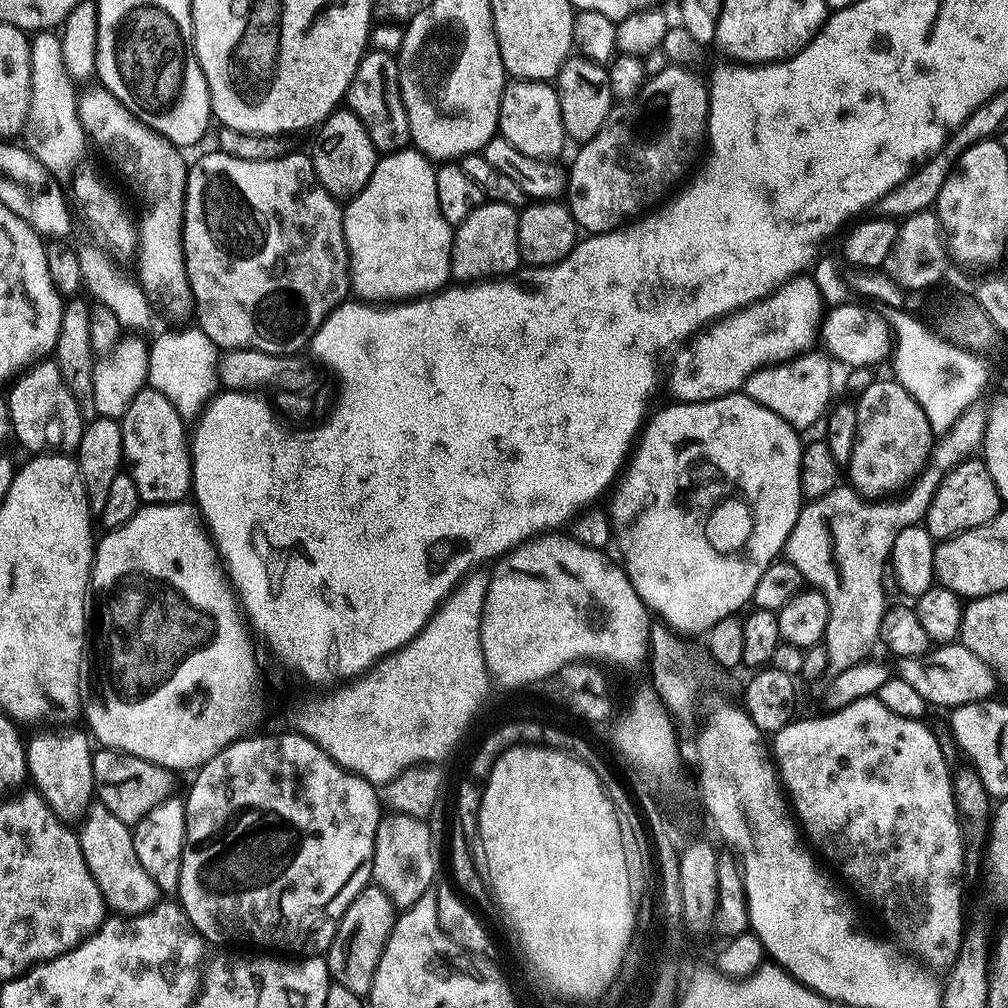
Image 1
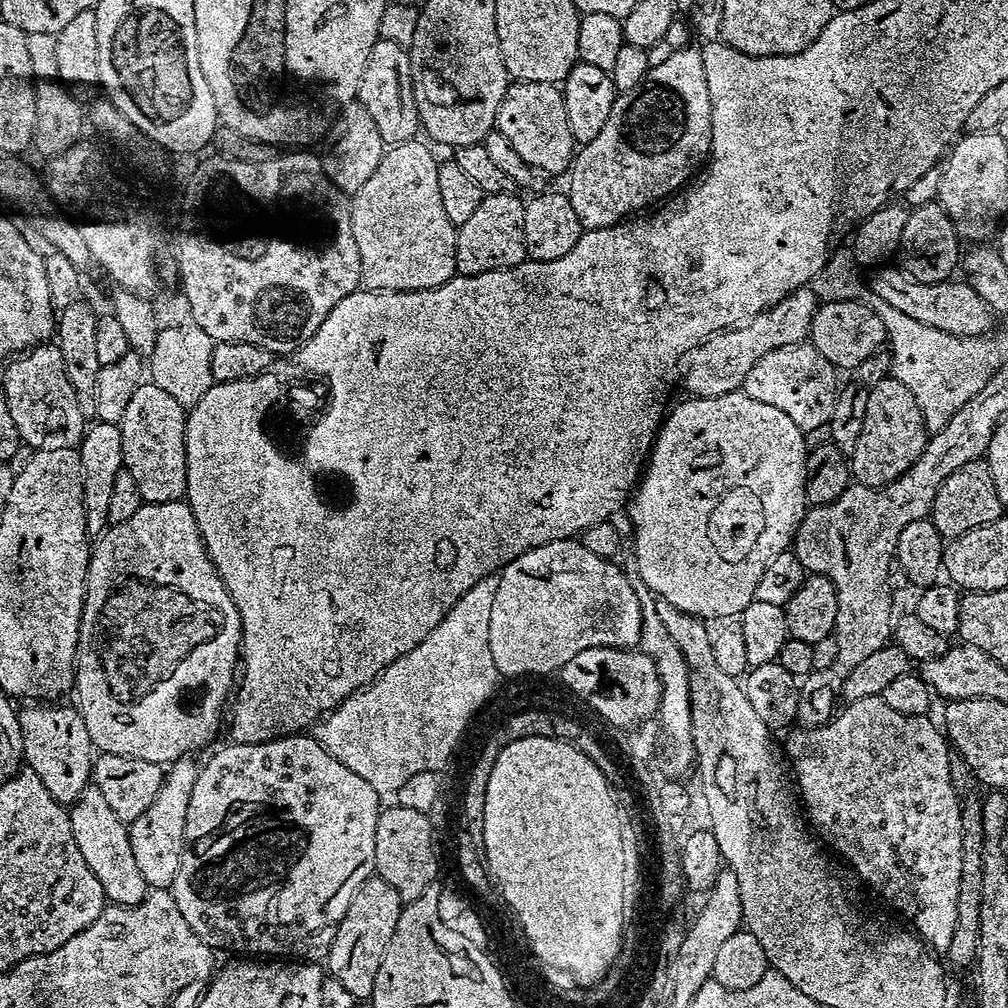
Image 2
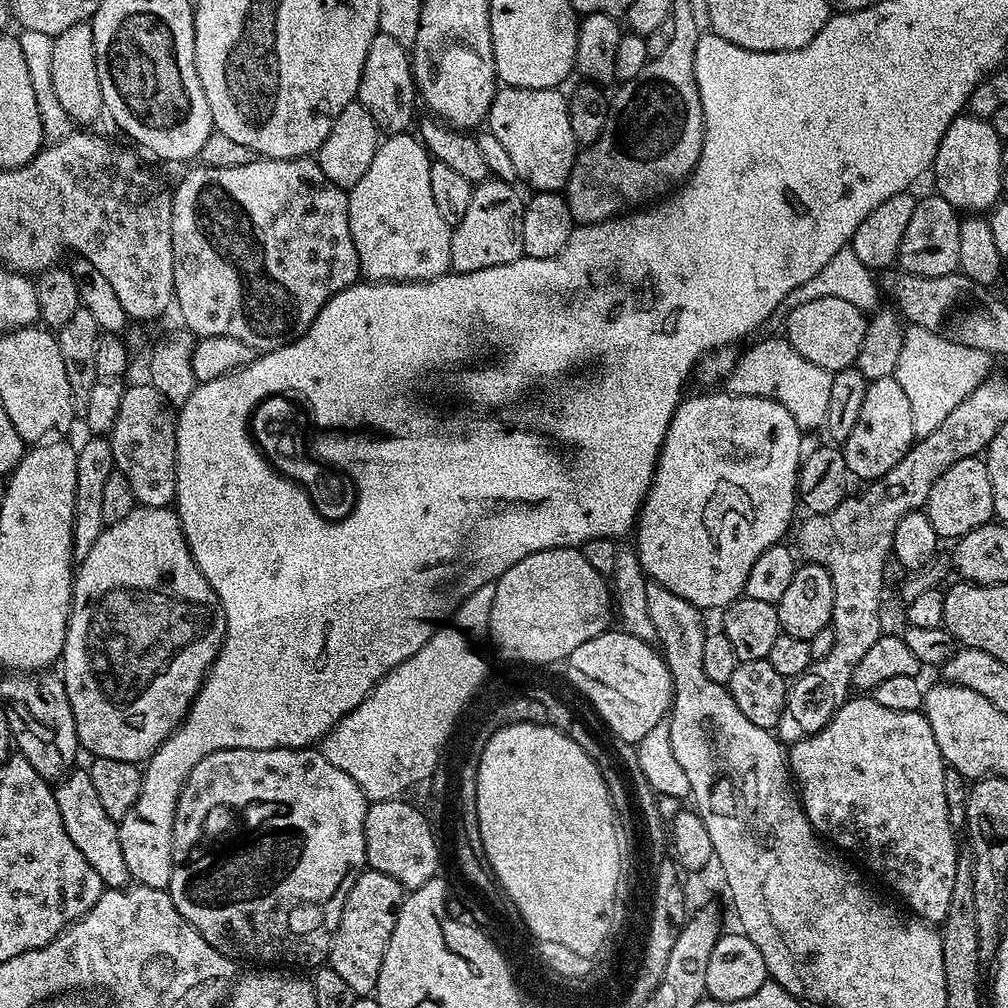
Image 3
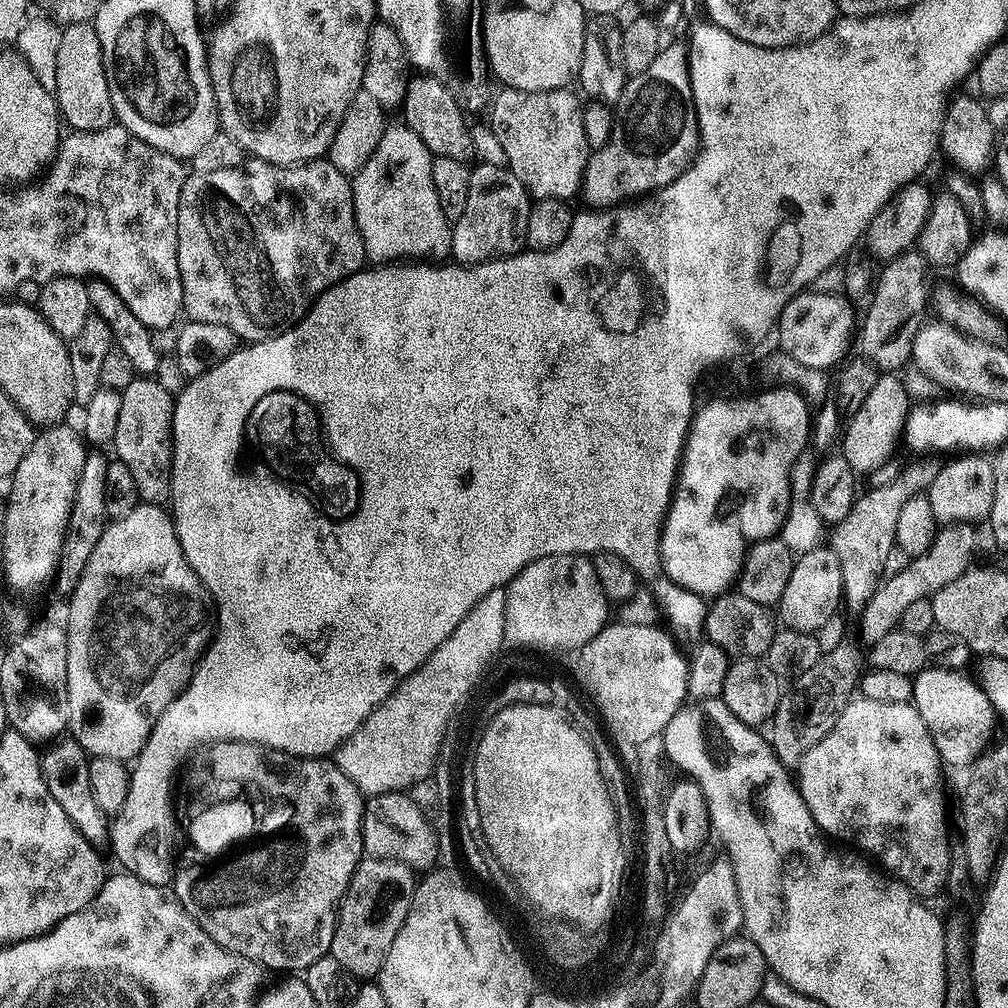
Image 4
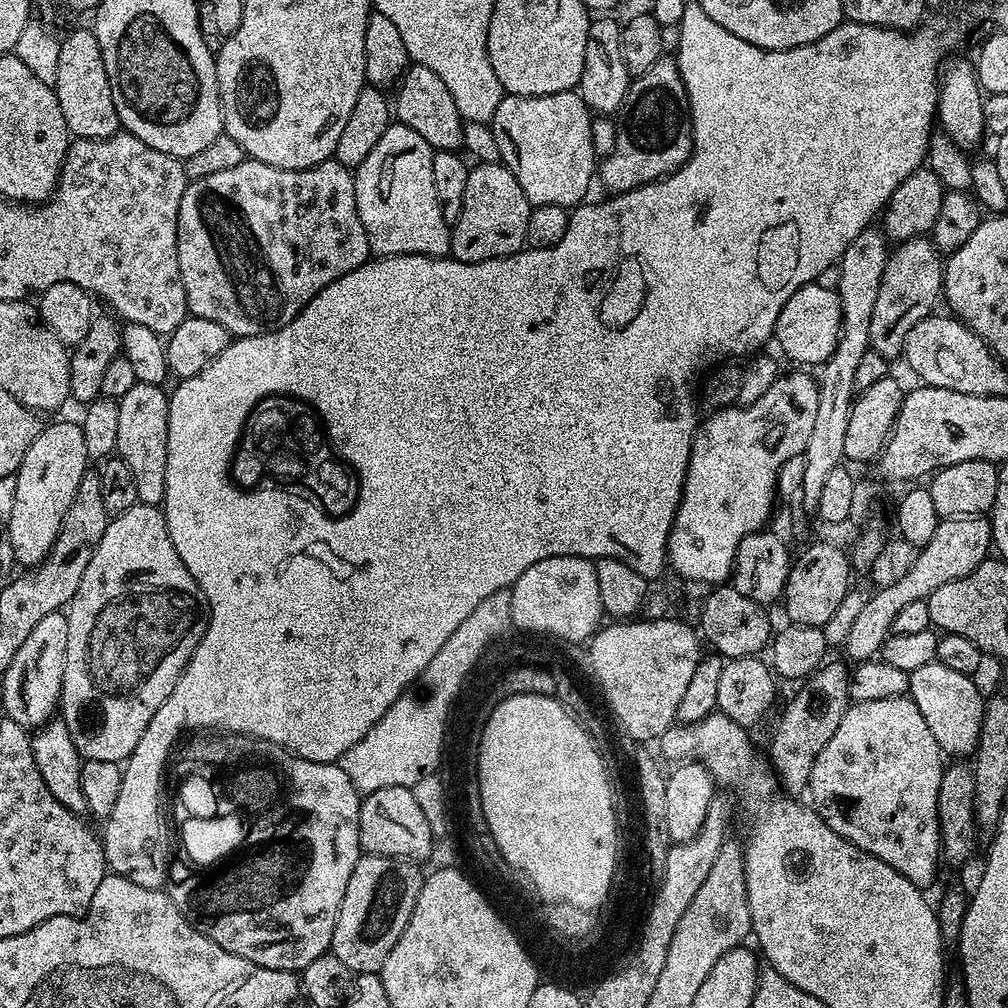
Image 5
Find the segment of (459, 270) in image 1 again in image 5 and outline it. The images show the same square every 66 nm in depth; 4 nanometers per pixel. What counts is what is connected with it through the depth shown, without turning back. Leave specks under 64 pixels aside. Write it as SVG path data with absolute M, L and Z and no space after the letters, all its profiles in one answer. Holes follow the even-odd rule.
M499 162L477 163L466 178L462 214L458 222L451 225L451 259L473 264L513 256L525 247L532 209L533 205L528 203L526 194L522 194L522 186L518 186L518 178L509 168Z

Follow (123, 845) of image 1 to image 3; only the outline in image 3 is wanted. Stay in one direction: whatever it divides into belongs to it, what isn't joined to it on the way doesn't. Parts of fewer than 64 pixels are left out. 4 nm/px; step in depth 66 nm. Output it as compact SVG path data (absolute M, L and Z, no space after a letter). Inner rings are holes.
M87 770L67 773L55 785L58 810L62 814L62 824L66 826L66 832L70 834L70 840L82 854L94 870L98 870L98 876L102 878L105 889L124 888L129 883L126 857L122 854L122 842L117 821L111 820L98 799L98 790L94 790L94 782Z

